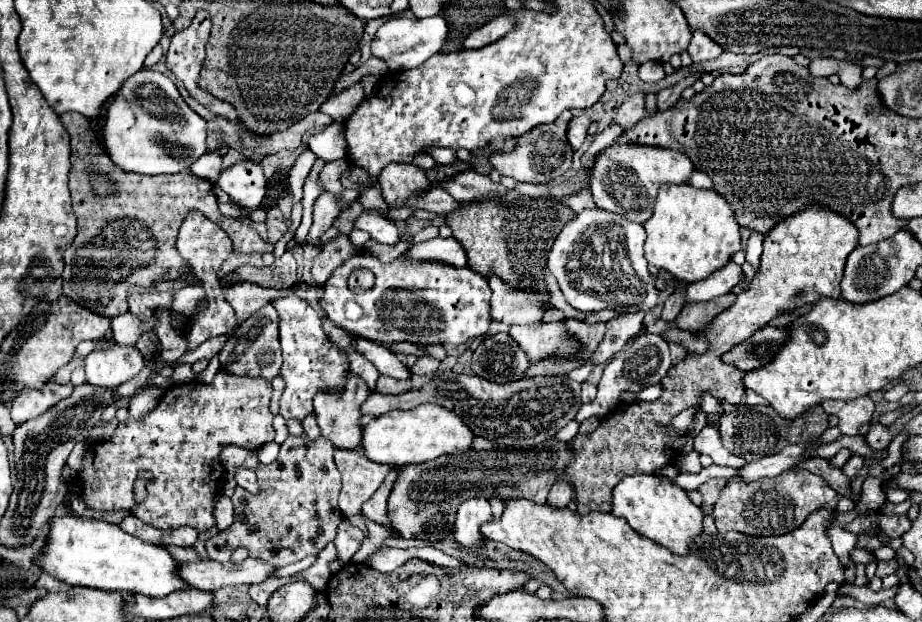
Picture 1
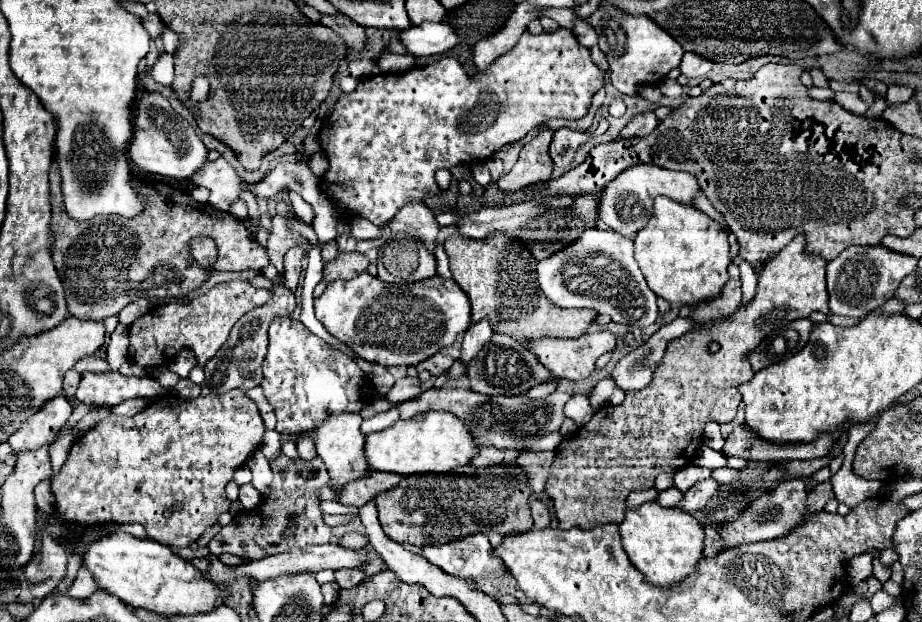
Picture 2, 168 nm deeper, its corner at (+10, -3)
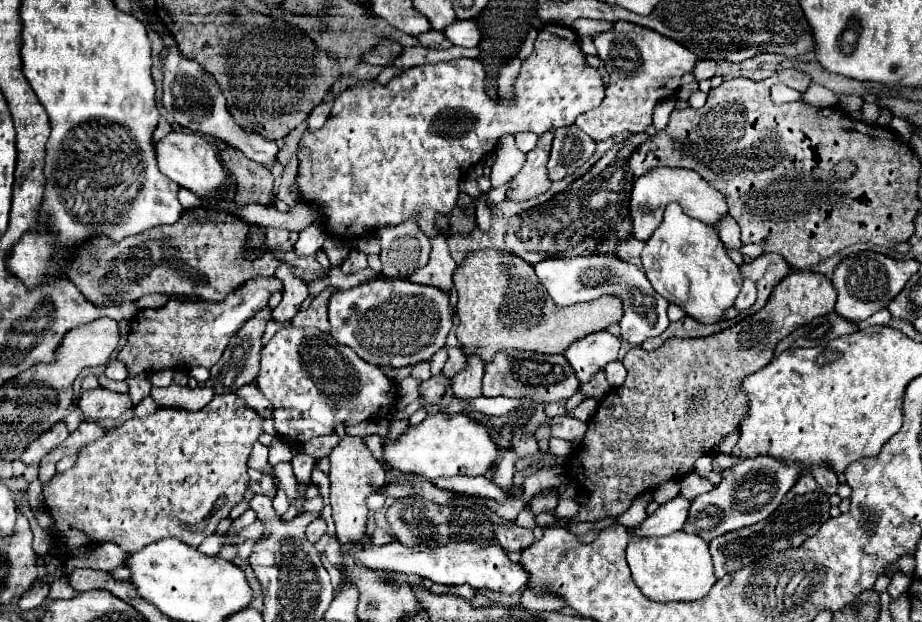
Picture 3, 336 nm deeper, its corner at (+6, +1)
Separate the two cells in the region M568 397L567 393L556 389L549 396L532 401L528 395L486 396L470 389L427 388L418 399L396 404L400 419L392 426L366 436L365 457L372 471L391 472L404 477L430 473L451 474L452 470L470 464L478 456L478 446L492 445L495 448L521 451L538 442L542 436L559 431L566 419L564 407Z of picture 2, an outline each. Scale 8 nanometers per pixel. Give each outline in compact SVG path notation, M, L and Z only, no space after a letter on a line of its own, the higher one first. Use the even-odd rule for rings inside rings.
M427 388L416 400L396 404L400 412L400 419L410 420L419 413L429 410L452 412L460 418L473 435L478 446L495 446L500 449L521 451L522 448L532 446L542 436L559 431L566 419L565 403L568 402L567 393L555 389L555 392L545 398L532 401L528 395L520 396L486 396L470 389L435 389Z
M429 410L427 413L417 414L410 420L399 419L385 430L369 434L366 436L364 452L372 471L391 472L407 477L430 473L451 474L457 467L470 464L478 456L479 448L470 429L460 418L454 416L452 412Z

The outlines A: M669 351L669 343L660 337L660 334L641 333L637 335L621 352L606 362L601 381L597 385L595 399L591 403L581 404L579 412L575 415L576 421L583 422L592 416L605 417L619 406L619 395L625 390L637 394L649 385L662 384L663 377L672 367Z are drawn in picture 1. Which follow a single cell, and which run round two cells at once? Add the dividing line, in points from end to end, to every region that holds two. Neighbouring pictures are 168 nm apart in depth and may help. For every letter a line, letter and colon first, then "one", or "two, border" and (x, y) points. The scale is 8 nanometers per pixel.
A: one

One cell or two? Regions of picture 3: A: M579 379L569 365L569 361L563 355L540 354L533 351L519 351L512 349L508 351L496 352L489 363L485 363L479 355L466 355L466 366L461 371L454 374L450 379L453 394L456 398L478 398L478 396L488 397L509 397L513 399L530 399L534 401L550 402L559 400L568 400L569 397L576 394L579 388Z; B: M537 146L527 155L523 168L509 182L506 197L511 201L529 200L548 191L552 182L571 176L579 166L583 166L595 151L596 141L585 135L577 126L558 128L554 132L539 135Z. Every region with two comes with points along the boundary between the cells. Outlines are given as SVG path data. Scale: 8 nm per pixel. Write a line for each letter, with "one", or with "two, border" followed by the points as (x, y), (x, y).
A: two, border (486, 363), (483, 367), (481, 378), (482, 394)
B: two, border (554, 132), (546, 163), (547, 177), (551, 183)

